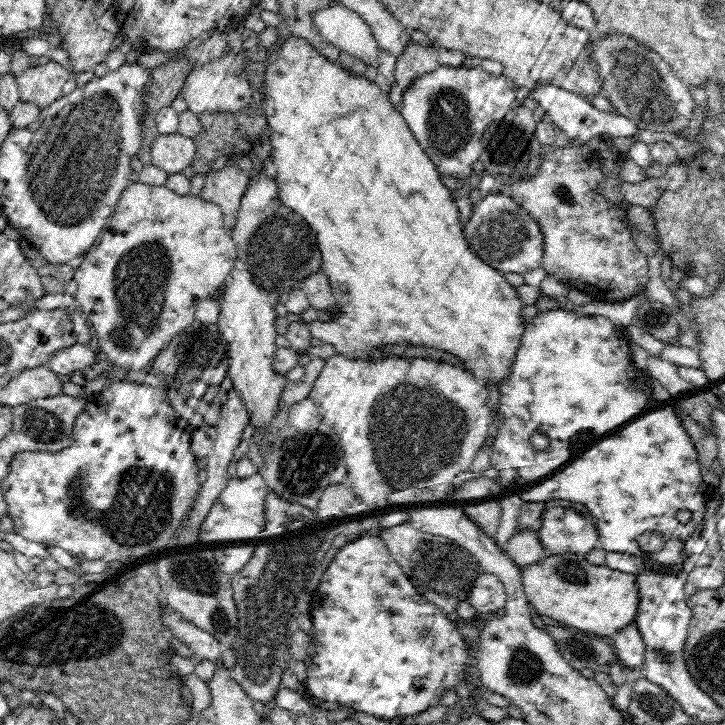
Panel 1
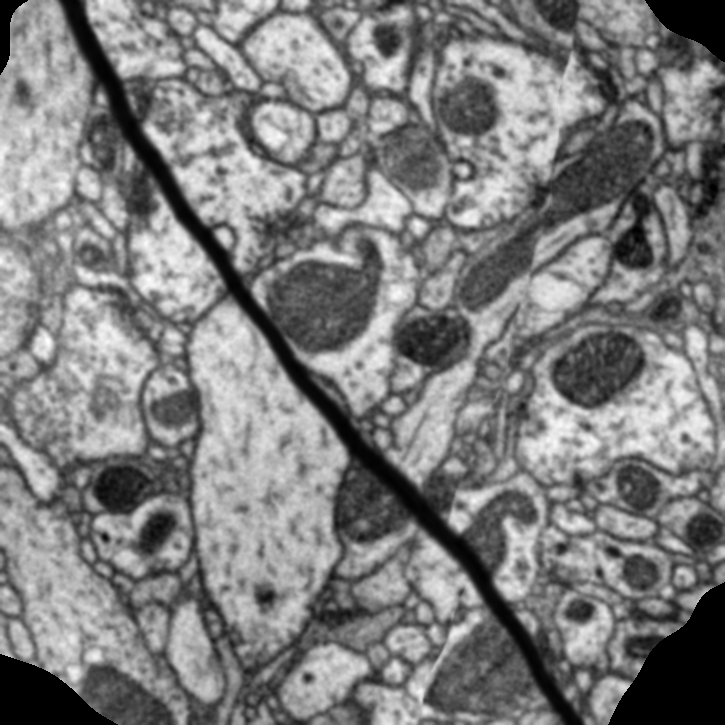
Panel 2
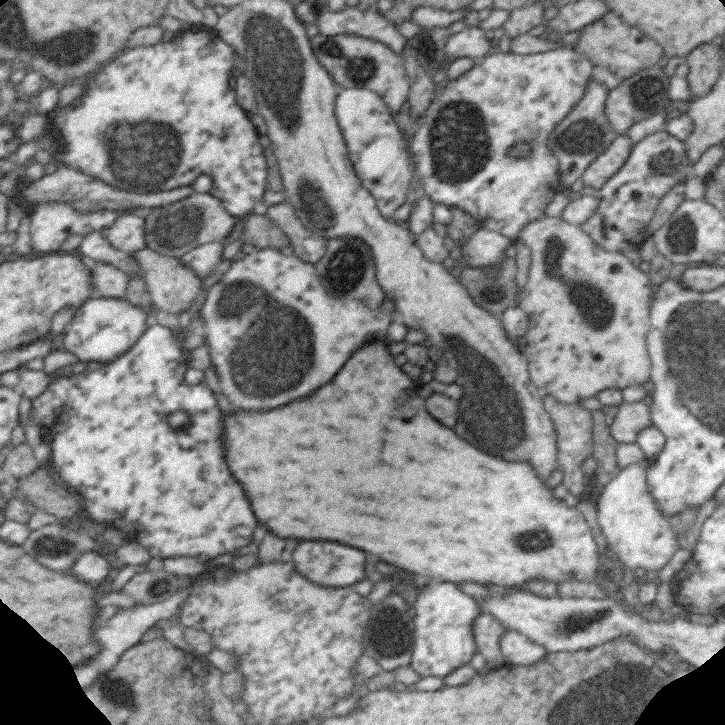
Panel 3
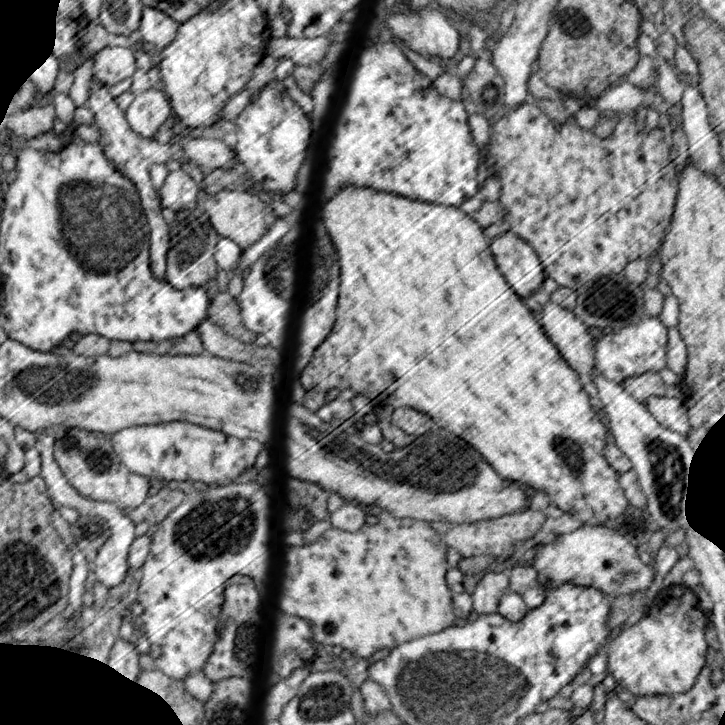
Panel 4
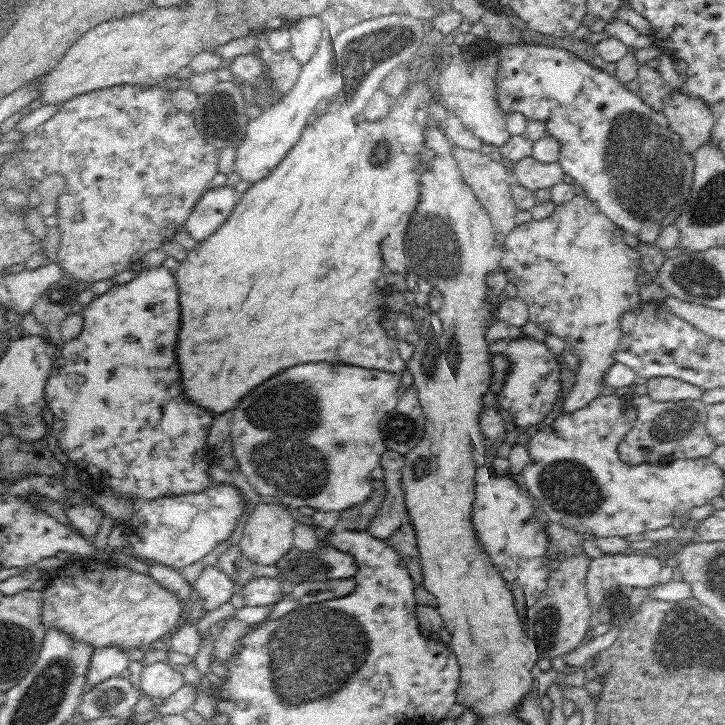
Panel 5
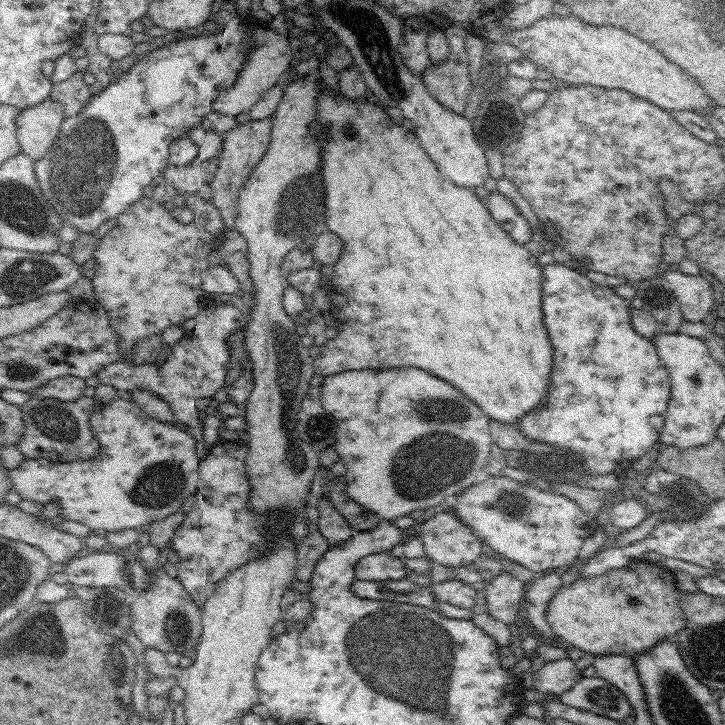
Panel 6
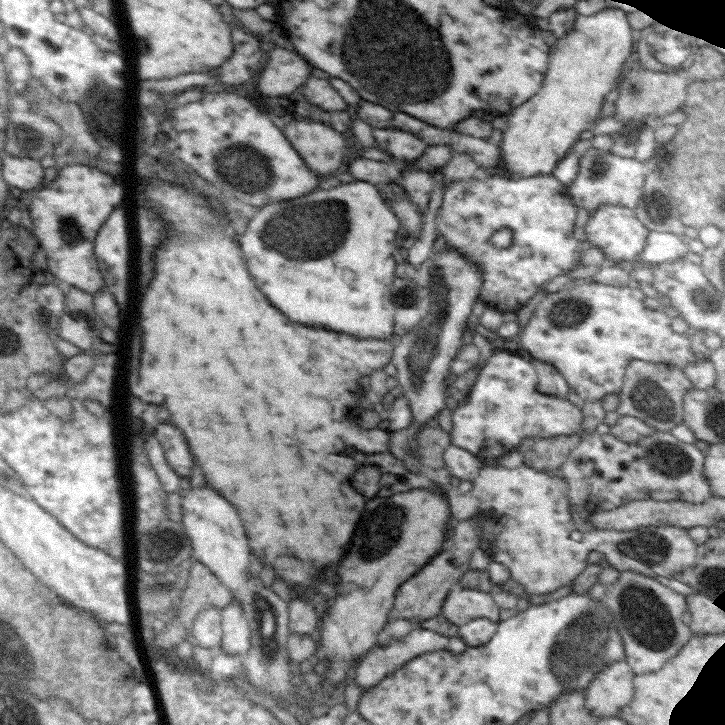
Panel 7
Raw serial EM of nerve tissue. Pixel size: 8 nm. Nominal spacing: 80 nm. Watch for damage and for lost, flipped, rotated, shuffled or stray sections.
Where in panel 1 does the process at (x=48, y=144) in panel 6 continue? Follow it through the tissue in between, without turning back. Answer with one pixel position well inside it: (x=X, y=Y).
(x=38, y=86)

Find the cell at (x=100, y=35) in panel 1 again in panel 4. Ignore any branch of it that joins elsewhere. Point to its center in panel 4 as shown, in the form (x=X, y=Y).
(x=552, y=721)

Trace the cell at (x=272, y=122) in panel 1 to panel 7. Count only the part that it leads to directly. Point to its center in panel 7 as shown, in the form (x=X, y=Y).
(x=255, y=404)

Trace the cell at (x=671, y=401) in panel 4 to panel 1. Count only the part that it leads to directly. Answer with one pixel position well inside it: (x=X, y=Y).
(x=390, y=34)

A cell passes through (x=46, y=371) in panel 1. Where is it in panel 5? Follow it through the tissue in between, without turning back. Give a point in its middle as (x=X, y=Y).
(x=661, y=390)

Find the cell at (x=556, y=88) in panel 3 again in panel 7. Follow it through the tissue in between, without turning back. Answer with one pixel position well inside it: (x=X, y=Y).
(x=591, y=332)

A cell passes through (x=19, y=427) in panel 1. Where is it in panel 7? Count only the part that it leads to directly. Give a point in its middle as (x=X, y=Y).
(x=653, y=392)

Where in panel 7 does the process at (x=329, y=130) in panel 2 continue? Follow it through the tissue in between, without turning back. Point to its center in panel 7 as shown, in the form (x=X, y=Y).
(x=287, y=71)

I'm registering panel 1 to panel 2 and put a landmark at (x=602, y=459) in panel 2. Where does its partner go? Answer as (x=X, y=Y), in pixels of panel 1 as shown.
(x=89, y=433)

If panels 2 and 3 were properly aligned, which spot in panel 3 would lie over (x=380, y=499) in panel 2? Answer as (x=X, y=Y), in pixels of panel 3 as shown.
(x=491, y=411)

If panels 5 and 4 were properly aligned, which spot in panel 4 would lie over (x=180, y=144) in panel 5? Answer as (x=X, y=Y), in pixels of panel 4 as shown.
(x=593, y=257)

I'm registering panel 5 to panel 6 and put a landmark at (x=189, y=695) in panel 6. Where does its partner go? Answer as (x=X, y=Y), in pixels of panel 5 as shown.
(x=529, y=664)

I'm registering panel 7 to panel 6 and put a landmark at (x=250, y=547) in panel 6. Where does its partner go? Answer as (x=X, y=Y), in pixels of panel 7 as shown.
(x=507, y=198)

